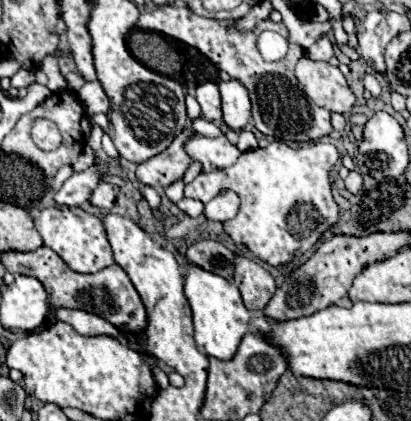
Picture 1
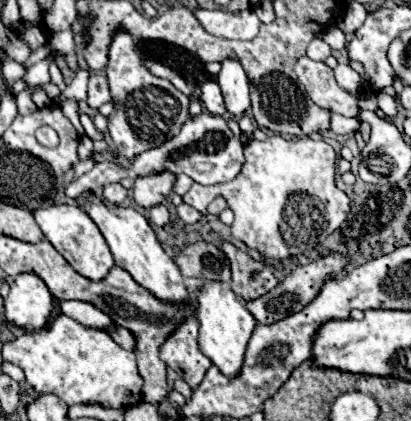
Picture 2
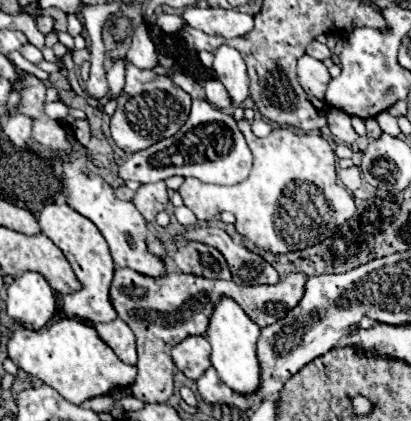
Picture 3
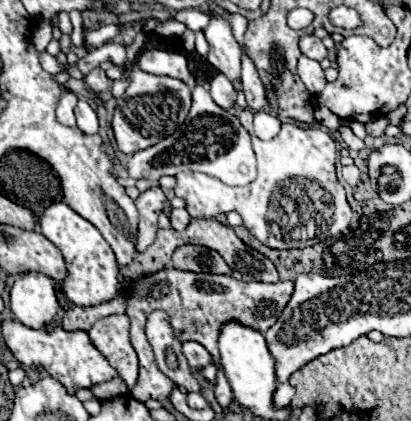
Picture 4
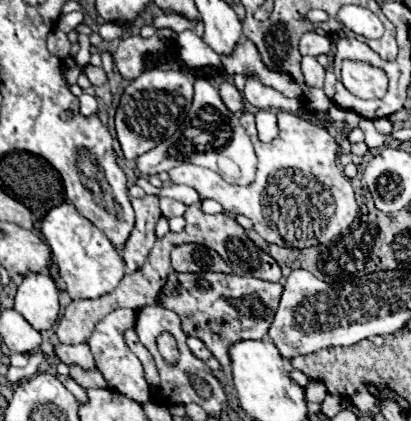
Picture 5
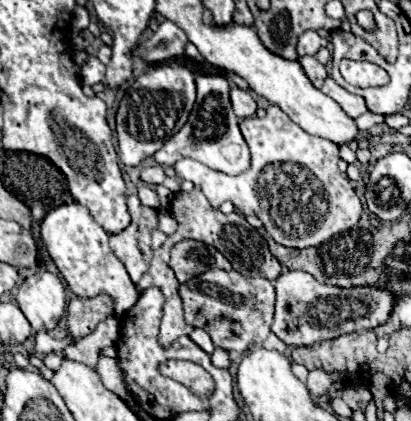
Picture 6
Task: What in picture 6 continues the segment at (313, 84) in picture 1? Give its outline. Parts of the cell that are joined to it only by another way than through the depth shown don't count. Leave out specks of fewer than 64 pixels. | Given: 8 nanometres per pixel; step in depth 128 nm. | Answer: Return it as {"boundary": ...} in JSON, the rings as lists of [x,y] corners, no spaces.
{"boundary":[[[302,56],[298,62],[302,64],[302,68],[304,68],[306,76],[310,78],[310,82],[312,82],[316,88],[322,88],[324,78],[328,76],[328,74],[326,74],[326,68],[324,68],[314,56]]]}

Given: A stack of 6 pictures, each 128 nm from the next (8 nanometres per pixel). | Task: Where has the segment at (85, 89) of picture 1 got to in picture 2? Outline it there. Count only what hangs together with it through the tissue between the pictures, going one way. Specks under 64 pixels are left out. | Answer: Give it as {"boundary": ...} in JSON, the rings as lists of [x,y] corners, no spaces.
{"boundary":[[[92,72],[90,74],[90,82],[88,82],[88,106],[90,108],[100,108],[102,104],[110,102],[110,90],[108,90],[108,80],[106,76],[98,74],[98,72]]]}

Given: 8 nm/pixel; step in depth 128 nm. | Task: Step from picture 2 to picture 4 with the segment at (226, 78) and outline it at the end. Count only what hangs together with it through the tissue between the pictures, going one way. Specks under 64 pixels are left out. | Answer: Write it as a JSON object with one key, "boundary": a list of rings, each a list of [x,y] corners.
{"boundary":[[[212,16],[210,26],[204,30],[206,40],[210,44],[208,52],[208,62],[222,72],[230,82],[240,80],[240,60],[242,60],[242,50],[238,42],[234,40],[228,22],[222,16]]]}

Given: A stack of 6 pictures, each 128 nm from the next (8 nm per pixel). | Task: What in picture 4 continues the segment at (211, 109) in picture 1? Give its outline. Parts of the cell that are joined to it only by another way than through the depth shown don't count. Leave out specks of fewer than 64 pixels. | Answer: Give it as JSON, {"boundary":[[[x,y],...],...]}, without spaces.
{"boundary":[[[216,74],[216,76],[212,78],[212,82],[210,82],[210,96],[212,96],[212,100],[214,100],[220,108],[228,110],[228,108],[232,108],[234,102],[236,102],[234,84],[232,84],[224,74]]]}

